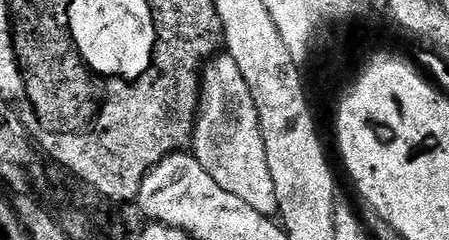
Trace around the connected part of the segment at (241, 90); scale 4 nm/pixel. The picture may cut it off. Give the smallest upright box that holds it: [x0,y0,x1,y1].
[192,53,277,217]

